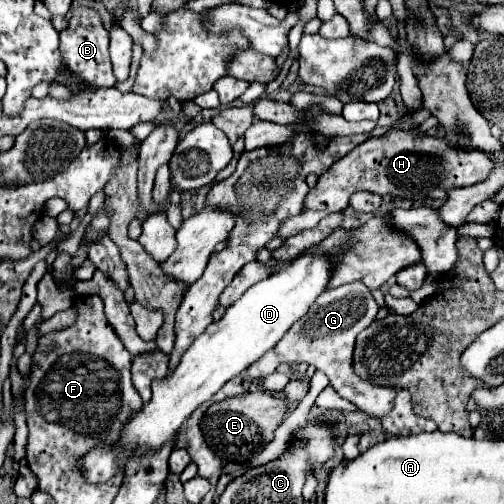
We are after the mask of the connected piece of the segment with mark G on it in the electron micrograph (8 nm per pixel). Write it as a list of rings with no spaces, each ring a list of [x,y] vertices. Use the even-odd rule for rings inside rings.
[[[354,281],[326,291],[324,295],[318,297],[316,305],[312,305],[308,317],[302,317],[300,321],[296,321],[296,325],[292,325],[292,329],[284,335],[284,339],[276,347],[272,347],[264,357],[260,357],[256,365],[248,367],[246,377],[262,379],[274,373],[282,363],[314,365],[316,369],[326,373],[326,377],[330,379],[330,385],[336,389],[340,397],[354,403],[360,411],[366,411],[374,417],[382,417],[384,413],[388,413],[388,409],[392,409],[396,391],[392,387],[380,387],[368,379],[358,377],[352,367],[356,335],[376,319],[378,309],[380,307],[376,305],[372,293],[362,281]]]

